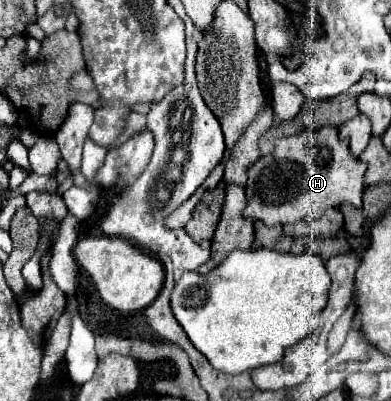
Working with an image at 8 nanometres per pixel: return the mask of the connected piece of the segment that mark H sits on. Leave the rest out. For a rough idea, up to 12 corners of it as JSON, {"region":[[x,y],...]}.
{"region":[[334,125],[278,139],[242,215],[274,227],[362,207],[366,163]]}

